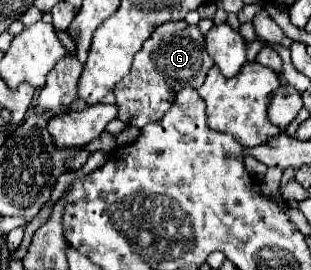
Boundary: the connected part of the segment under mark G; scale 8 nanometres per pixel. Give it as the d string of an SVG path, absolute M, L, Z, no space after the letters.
M185 20L161 24L151 38L137 52L129 76L125 76L115 86L115 104L119 106L119 120L129 126L143 128L149 122L157 122L171 108L175 96L183 88L199 88L213 66L213 58L205 48L205 36L197 26L187 24Z

